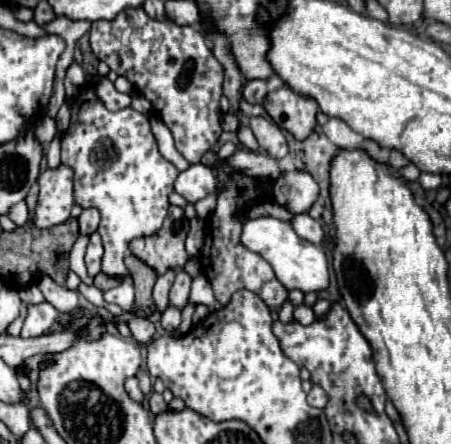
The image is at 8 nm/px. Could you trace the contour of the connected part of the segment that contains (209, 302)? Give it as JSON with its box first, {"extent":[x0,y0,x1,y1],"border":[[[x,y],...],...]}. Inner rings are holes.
{"extent":[190,274,222,312],"border":[[[200,274],[198,278],[194,278],[192,282],[192,292],[190,292],[190,304],[204,304],[208,306],[210,312],[222,308],[222,304],[218,304],[218,300],[214,298],[214,292],[212,292],[212,286],[210,282],[206,280],[204,274]]]}

